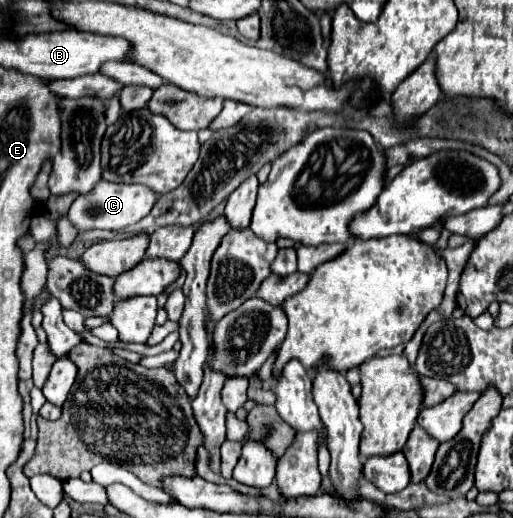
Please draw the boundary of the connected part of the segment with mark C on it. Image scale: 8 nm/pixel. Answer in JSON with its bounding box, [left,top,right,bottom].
[68,180,156,232]

